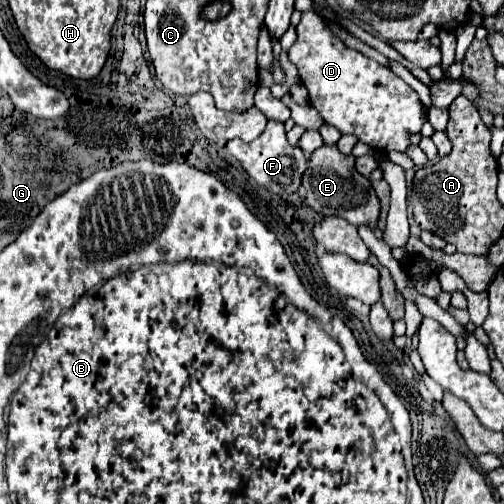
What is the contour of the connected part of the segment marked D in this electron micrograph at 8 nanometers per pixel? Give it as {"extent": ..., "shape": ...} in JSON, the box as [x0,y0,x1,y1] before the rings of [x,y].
{"extent":[287,11,423,151],"shape":[[[305,11],[301,17],[301,23],[297,25],[297,41],[287,51],[289,61],[297,67],[301,83],[309,89],[309,101],[311,105],[321,113],[325,123],[339,129],[343,135],[357,135],[363,143],[367,143],[371,149],[377,151],[405,151],[409,147],[409,133],[419,133],[423,125],[421,117],[421,103],[417,93],[399,79],[389,67],[361,55],[355,49],[345,47],[331,31],[325,27],[325,21],[313,13]]]}

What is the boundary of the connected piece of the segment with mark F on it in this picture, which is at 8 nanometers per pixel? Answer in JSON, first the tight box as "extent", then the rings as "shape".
{"extent":[227,121,307,193],"shape":[[[269,121],[265,131],[251,143],[243,143],[241,139],[231,139],[227,143],[227,151],[243,165],[243,169],[267,191],[271,193],[295,193],[301,185],[303,171],[307,169],[307,157],[299,147],[291,147],[285,129],[277,121]]]}

